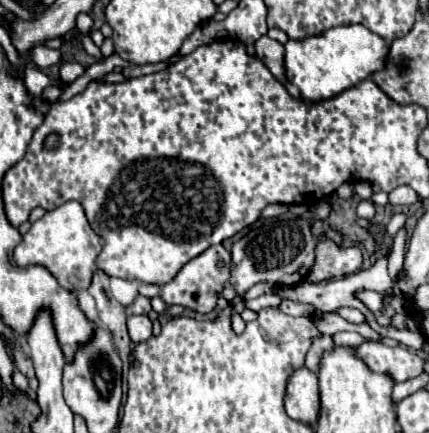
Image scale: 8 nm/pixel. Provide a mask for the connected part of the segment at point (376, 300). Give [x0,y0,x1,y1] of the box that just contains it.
[356,290,392,318]

